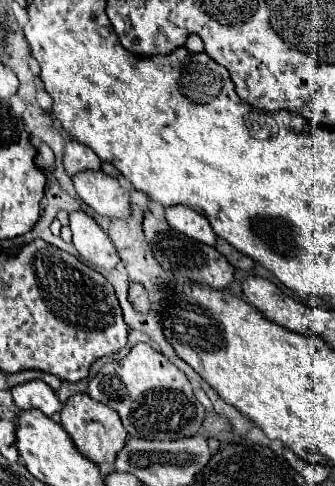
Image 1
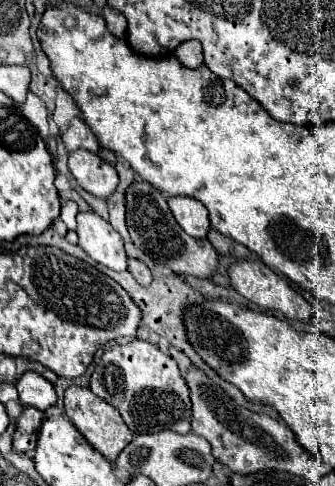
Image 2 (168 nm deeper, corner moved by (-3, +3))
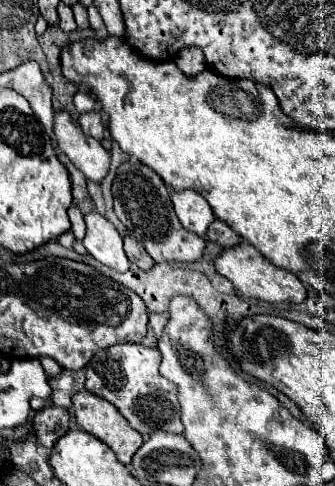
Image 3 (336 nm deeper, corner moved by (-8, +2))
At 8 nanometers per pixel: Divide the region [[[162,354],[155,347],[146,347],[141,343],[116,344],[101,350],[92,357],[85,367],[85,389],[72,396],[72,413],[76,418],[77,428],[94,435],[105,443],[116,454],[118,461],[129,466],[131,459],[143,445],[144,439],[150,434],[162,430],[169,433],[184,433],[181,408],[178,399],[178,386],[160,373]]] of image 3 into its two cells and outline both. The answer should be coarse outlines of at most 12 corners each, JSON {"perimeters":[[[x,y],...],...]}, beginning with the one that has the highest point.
{"perimeters":[[[112,345],[85,389],[144,438],[183,434],[178,386],[156,346]],[[81,389],[71,412],[128,467],[145,438],[109,401]]]}

